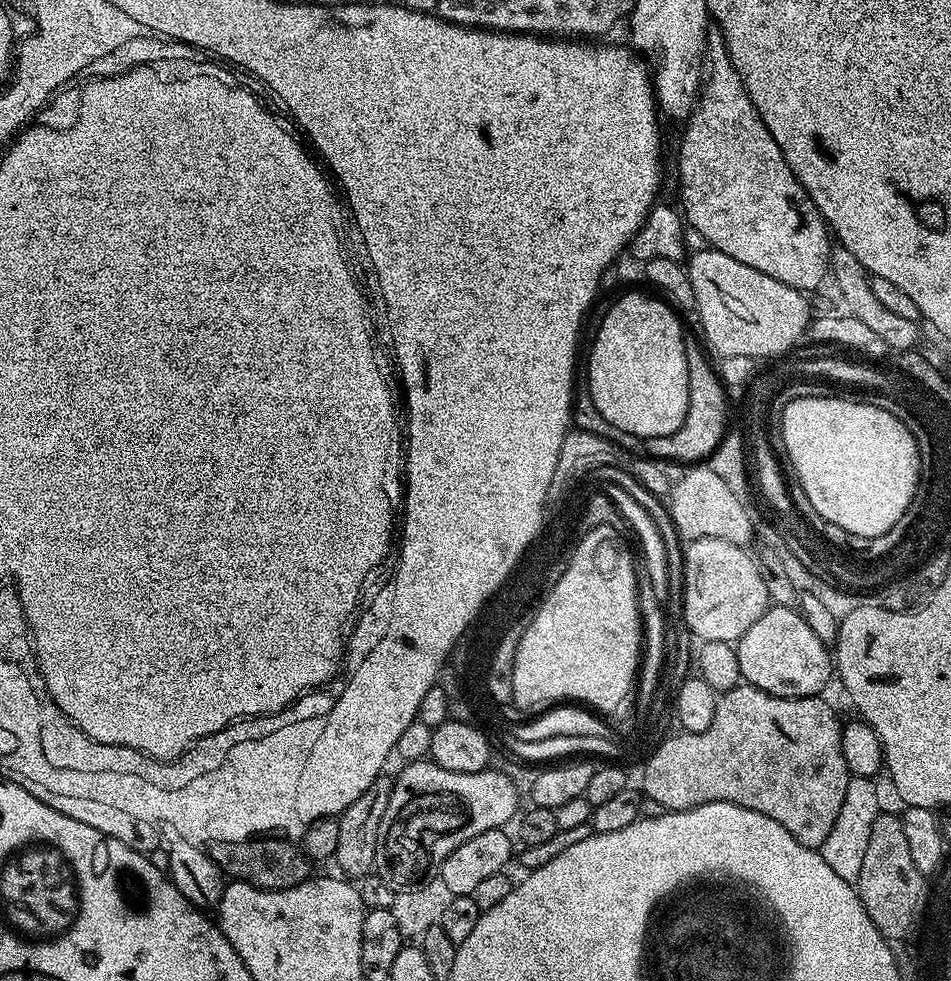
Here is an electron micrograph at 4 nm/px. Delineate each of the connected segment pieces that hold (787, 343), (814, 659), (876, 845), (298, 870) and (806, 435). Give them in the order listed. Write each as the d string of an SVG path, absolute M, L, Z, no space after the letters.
M707 246L701 249L701 252L696 252L693 256L691 253L687 257L686 267L690 286L694 286L694 312L695 315L700 315L700 328L704 331L703 343L707 347L709 344L720 358L732 355L760 358L780 356L783 352L790 351L795 346L796 339L807 333L808 325L813 319L809 297L797 288L786 286L786 282L778 282L778 278L770 278L770 274L762 274L762 270L754 270L754 266L738 262L738 258L730 258L730 254L722 254Z
M769 607L734 645L741 677L775 696L820 696L834 676L829 645L814 635L796 608Z
M888 810L881 811L874 826L870 826L870 842L866 842L862 874L854 881L862 906L866 906L866 914L870 914L870 922L891 936L917 927L916 919L928 900L928 883L918 866L914 866L914 858L910 858L910 842L906 842L903 819L897 813L895 816Z
M253 838L239 840L229 844L213 844L210 855L225 877L241 880L255 888L278 890L279 888L293 888L313 875L313 861L304 855L299 847L296 848L288 838Z
M840 396L800 397L785 406L783 412L778 416L778 421L780 421L778 431L780 437L786 442L787 459L794 466L796 479L799 480L802 490L806 490L806 498L810 498L810 506L814 506L814 510L818 510L818 514L822 514L822 518L826 518L826 522L834 522L834 526L838 526L850 534L874 538L886 534L886 530L890 530L890 526L894 526L894 522L898 522L898 518L902 518L902 514L906 514L906 510L916 493L916 484L920 480L920 455L910 430L906 430L904 423L898 418L894 418L894 414L890 414L873 404L865 404L856 398L841 398Z

